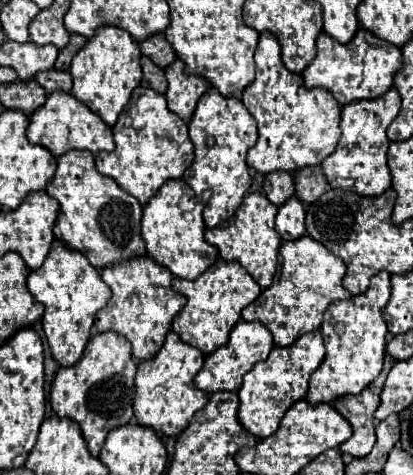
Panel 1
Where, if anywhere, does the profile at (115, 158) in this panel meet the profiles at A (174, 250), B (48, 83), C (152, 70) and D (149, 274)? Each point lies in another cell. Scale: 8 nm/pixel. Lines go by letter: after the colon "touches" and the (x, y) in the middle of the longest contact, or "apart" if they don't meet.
A: touches (160, 187)
B: apart
C: touches (152, 89)
D: apart

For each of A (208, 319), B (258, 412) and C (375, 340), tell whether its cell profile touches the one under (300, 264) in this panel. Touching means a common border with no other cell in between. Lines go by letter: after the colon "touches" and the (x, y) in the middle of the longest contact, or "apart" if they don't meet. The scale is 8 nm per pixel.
A: touches (249, 303)
B: touches (297, 339)
C: touches (328, 306)

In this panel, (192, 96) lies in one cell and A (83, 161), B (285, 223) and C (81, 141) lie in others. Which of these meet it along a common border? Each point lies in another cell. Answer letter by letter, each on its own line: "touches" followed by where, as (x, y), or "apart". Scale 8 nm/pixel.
A: apart
B: apart
C: apart

